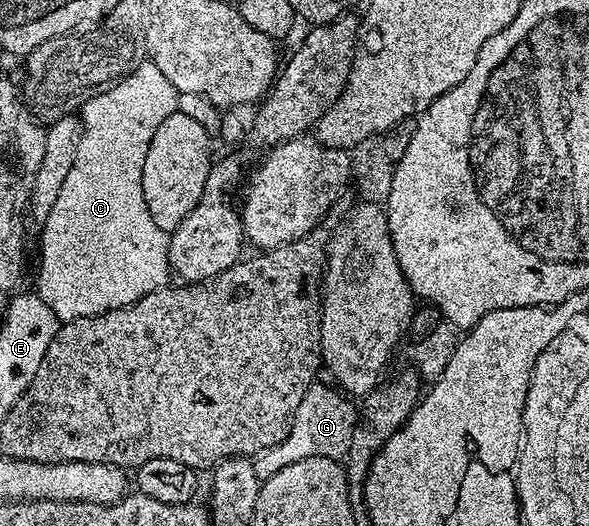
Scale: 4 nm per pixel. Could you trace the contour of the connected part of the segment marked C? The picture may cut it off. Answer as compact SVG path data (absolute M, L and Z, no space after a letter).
M146 60L119 84L81 107L82 132L77 155L51 212L43 219L41 263L37 266L35 287L37 297L43 299L62 323L130 306L135 300L168 285L171 276L169 238L151 220L151 212L147 212L147 200L143 196L143 160L151 144L152 130L175 113L177 101L179 95L171 80L167 80L153 62Z

